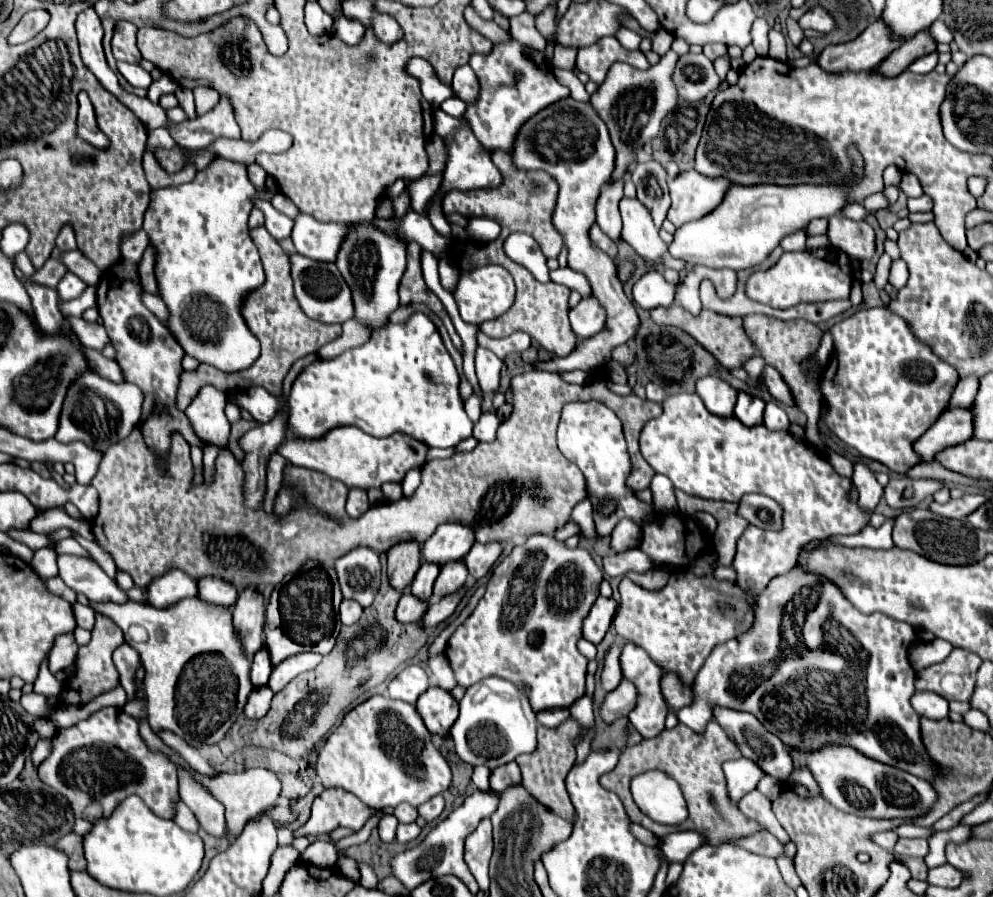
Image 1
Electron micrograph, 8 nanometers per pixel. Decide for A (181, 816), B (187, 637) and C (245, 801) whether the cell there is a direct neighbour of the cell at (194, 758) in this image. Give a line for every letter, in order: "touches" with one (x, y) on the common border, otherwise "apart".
A: apart
B: touches (181, 737)
C: touches (205, 774)

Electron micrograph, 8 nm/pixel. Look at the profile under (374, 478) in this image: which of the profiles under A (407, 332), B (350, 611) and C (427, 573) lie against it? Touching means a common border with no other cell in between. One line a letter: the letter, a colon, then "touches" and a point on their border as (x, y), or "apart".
A: touches (363, 431)
B: apart
C: apart

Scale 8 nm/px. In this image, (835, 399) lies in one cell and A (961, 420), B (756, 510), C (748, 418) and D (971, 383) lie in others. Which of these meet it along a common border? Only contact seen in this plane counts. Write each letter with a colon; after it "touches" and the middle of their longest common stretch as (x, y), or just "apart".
A: touches (924, 433)
B: apart
C: apart
D: touches (952, 393)

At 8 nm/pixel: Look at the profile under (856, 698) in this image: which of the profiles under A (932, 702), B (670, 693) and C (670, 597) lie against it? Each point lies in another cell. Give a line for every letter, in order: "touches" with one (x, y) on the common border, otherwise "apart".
A: touches (913, 706)
B: touches (691, 701)
C: touches (726, 641)

